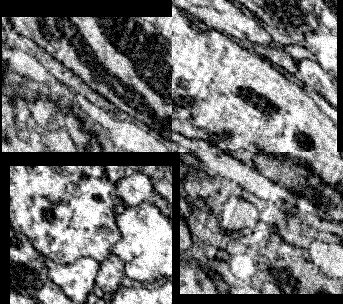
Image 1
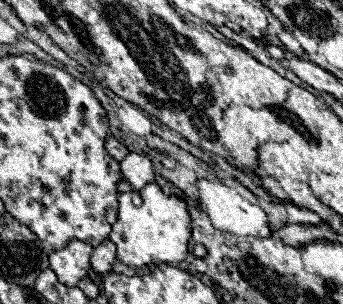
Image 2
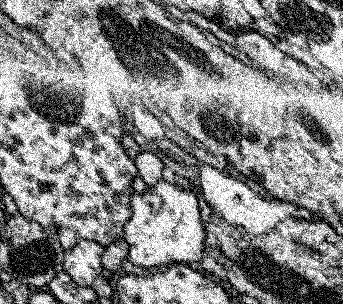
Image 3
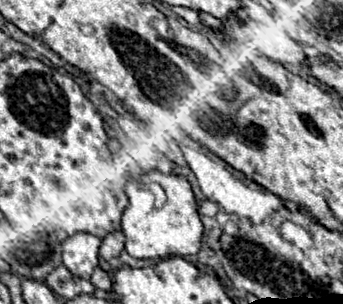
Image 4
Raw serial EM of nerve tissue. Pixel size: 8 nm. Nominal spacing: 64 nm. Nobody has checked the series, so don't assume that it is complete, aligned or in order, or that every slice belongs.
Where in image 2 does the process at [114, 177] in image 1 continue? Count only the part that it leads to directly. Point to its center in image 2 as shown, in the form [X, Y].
[115, 149]

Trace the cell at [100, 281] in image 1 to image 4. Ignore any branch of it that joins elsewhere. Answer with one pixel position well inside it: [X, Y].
[113, 245]

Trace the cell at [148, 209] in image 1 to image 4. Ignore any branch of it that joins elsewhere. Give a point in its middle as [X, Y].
[151, 232]

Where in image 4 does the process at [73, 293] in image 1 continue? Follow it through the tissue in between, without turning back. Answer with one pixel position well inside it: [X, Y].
[80, 253]

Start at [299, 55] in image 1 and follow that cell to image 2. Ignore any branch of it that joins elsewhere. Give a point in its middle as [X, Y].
[291, 43]

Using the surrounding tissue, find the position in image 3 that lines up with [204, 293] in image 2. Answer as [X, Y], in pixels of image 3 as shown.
[215, 294]

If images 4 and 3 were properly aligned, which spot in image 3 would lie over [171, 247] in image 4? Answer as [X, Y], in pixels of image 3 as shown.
[175, 254]

